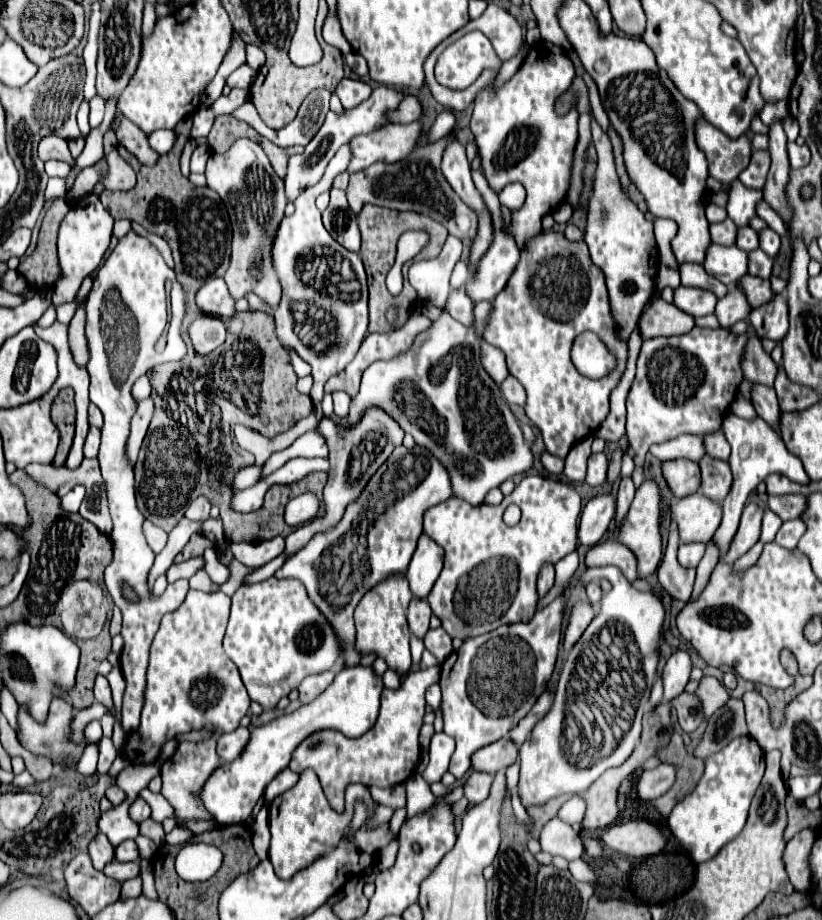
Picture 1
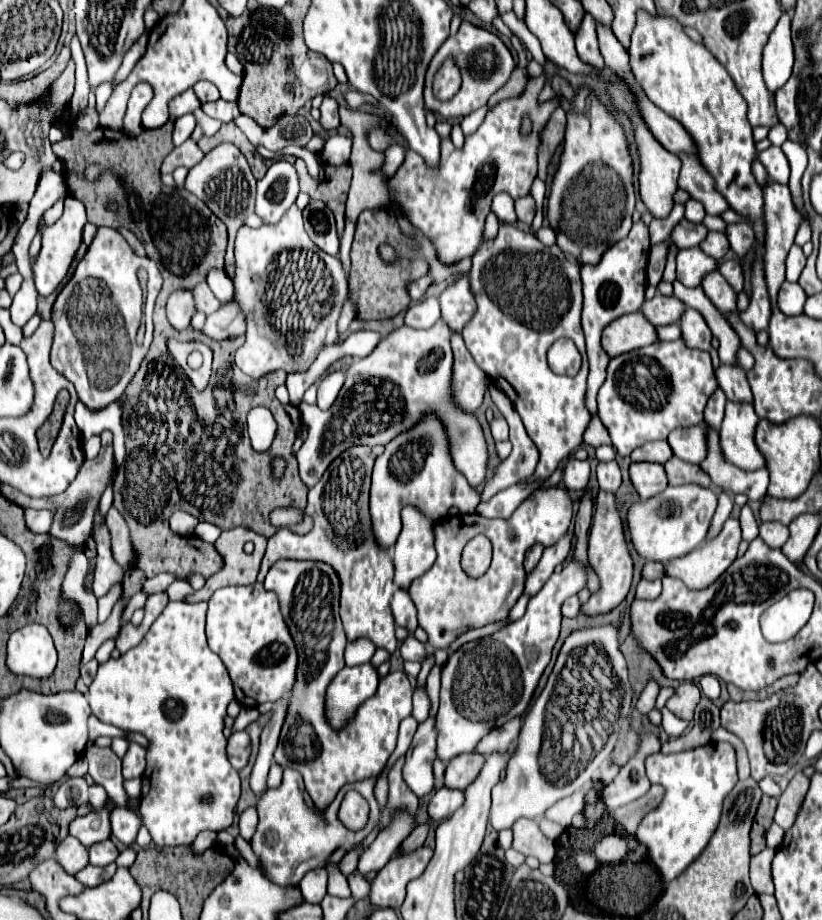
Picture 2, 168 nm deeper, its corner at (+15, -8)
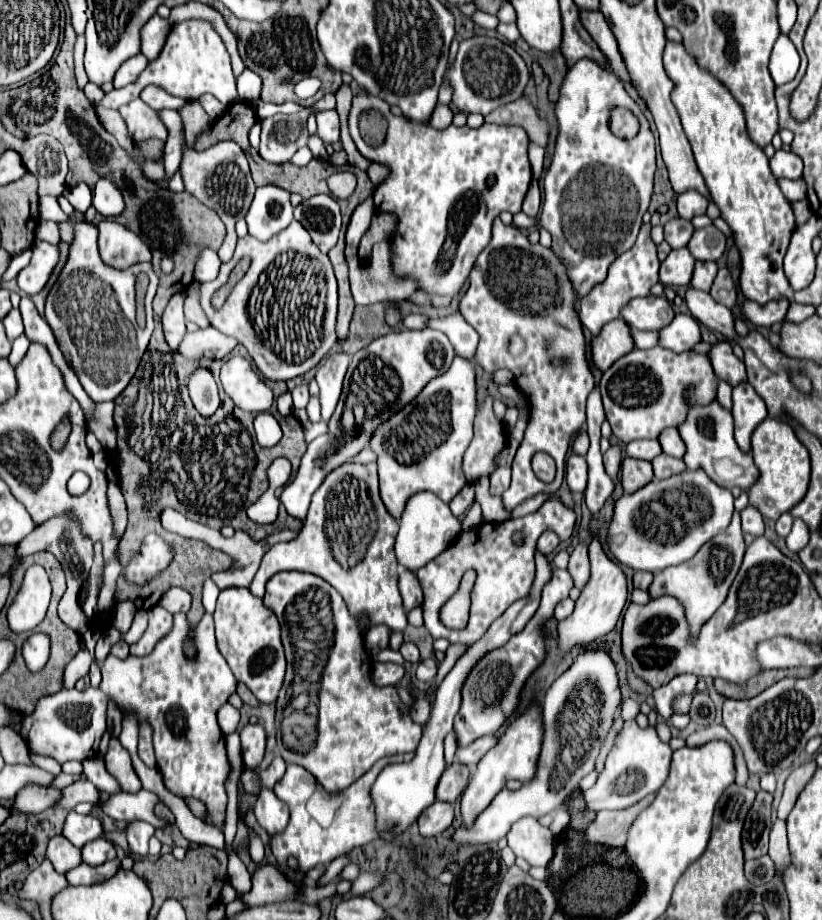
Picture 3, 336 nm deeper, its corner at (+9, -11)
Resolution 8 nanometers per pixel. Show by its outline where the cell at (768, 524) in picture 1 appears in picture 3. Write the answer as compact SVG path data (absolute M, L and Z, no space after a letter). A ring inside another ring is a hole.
M747 506L743 512L741 512L741 520L743 520L743 532L751 534L751 536L763 536L763 518L761 518L761 512L753 506Z

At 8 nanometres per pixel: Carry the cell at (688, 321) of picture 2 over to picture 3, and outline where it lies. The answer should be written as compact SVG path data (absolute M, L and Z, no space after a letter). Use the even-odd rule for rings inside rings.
M677 314L675 320L659 334L661 334L661 346L673 352L693 350L693 346L701 342L701 326L691 314Z

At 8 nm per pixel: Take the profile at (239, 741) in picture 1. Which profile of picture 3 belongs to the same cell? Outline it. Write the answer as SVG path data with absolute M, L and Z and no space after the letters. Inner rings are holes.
M247 724L241 732L241 758L247 770L261 764L265 754L265 730L261 724Z

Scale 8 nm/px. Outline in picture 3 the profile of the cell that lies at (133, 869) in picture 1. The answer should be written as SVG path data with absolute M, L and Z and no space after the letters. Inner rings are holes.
M115 858L107 864L101 864L101 866L79 864L79 868L73 868L71 872L67 872L67 880L71 886L91 886L91 884L99 884L99 882L115 876L115 872L119 868L121 868L119 858Z

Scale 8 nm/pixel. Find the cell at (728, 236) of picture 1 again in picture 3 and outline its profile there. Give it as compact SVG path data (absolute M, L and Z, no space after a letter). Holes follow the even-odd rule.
M673 218L665 224L665 240L675 250L687 246L693 232L695 232L693 224L689 220L683 220L683 218Z

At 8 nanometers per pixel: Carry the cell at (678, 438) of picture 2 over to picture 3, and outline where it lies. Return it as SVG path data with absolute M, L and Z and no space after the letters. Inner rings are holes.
M667 428L667 432L663 432L663 436L659 436L659 442L663 444L665 454L675 456L675 458L685 456L685 442L683 442L677 428Z

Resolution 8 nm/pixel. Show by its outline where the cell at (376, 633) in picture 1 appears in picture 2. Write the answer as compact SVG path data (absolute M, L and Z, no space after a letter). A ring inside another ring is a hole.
M357 445L347 449L341 457L337 457L327 473L321 477L321 481L309 489L309 501L307 501L307 515L313 519L313 529L307 535L295 535L291 531L277 531L273 537L269 537L265 557L261 561L261 571L257 581L263 583L269 567L279 561L279 559L309 559L309 561L321 561L333 567L333 571L339 573L341 581L341 621L347 633L347 639L359 639L367 637L371 639L377 647L387 649L393 653L397 649L397 639L395 639L395 621L391 615L391 603L395 585L393 585L393 549L383 548L377 545L371 529L371 517L369 517L369 485L371 485L371 469L373 469L375 455L371 453L369 447Z

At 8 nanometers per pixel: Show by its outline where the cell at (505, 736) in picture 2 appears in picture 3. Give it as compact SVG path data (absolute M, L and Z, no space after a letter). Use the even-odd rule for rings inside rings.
M481 736L479 740L471 742L467 748L459 748L457 760L469 768L475 768L477 762L485 756L485 752L489 752L489 748L493 748L497 742L499 742L499 736Z

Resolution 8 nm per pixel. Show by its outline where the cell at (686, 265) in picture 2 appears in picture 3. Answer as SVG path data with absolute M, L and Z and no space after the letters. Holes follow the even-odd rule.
M687 248L671 250L667 260L661 264L659 278L665 286L689 286L695 270L695 258Z

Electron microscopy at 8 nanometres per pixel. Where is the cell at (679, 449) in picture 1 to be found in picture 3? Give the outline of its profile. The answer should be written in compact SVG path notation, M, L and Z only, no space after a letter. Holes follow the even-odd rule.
M633 440L627 446L627 452L631 458L639 458L639 460L653 460L655 456L659 456L661 444L657 440Z

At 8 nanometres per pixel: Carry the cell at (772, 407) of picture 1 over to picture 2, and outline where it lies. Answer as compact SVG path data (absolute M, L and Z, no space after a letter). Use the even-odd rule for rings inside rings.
M719 365L715 369L715 377L717 377L717 383L725 391L729 401L739 401L739 403L745 403L745 401L751 403L753 401L753 393L749 389L745 371L741 367L737 367L737 365Z

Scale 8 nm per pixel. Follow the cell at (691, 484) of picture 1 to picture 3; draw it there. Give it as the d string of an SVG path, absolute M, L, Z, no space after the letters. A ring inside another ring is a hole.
M625 458L621 466L621 482L627 494L633 494L653 480L653 466L645 460Z

